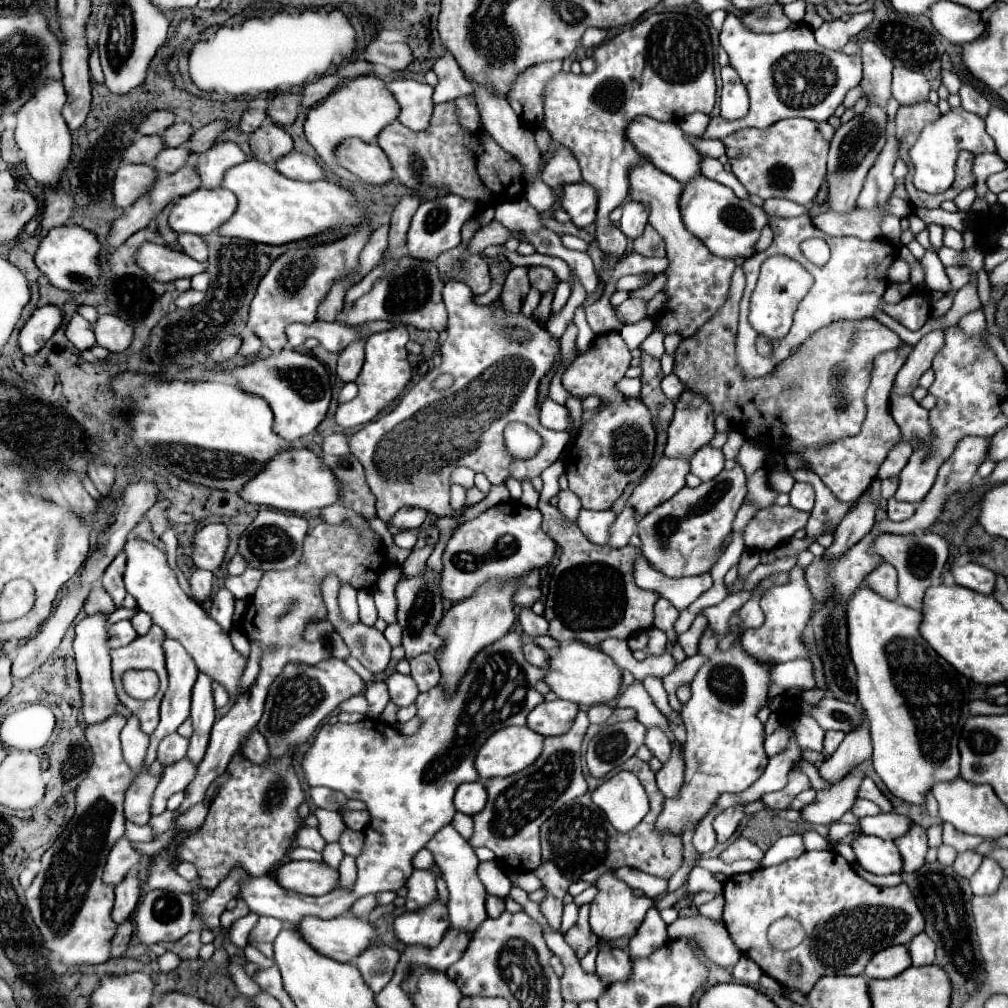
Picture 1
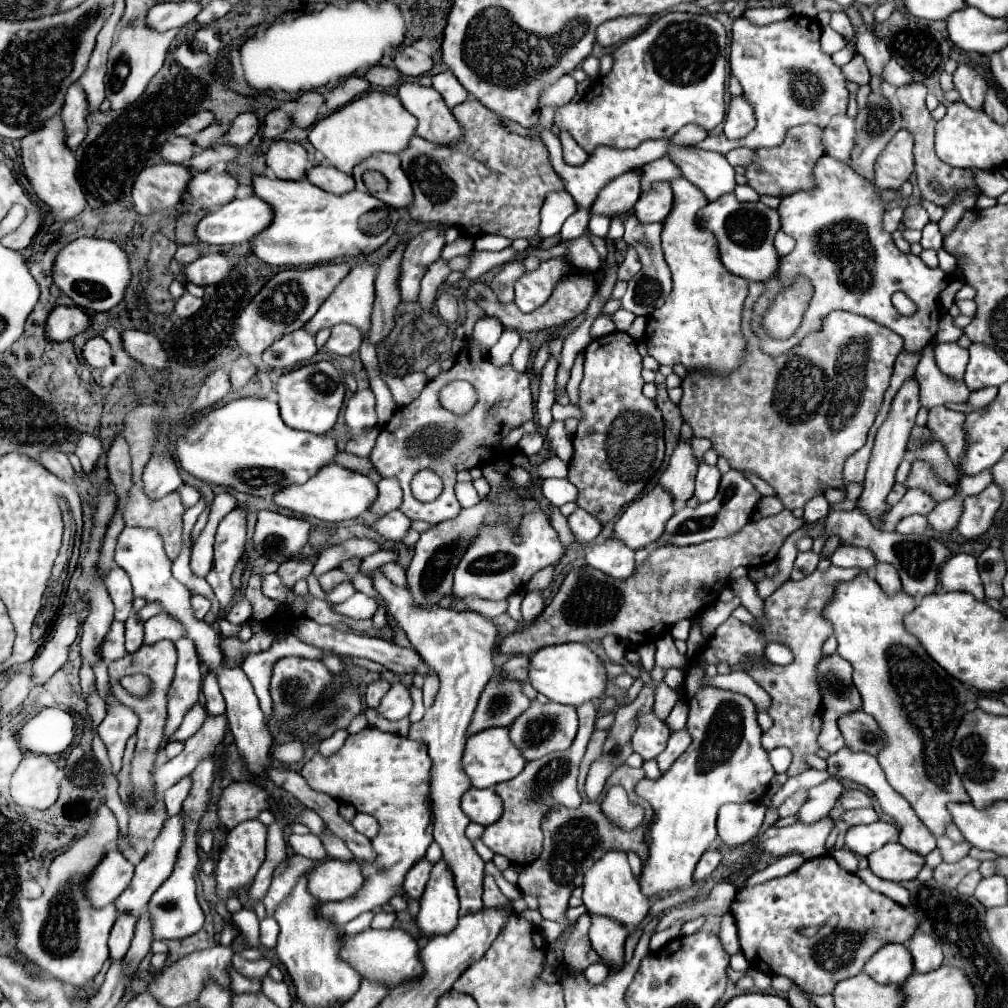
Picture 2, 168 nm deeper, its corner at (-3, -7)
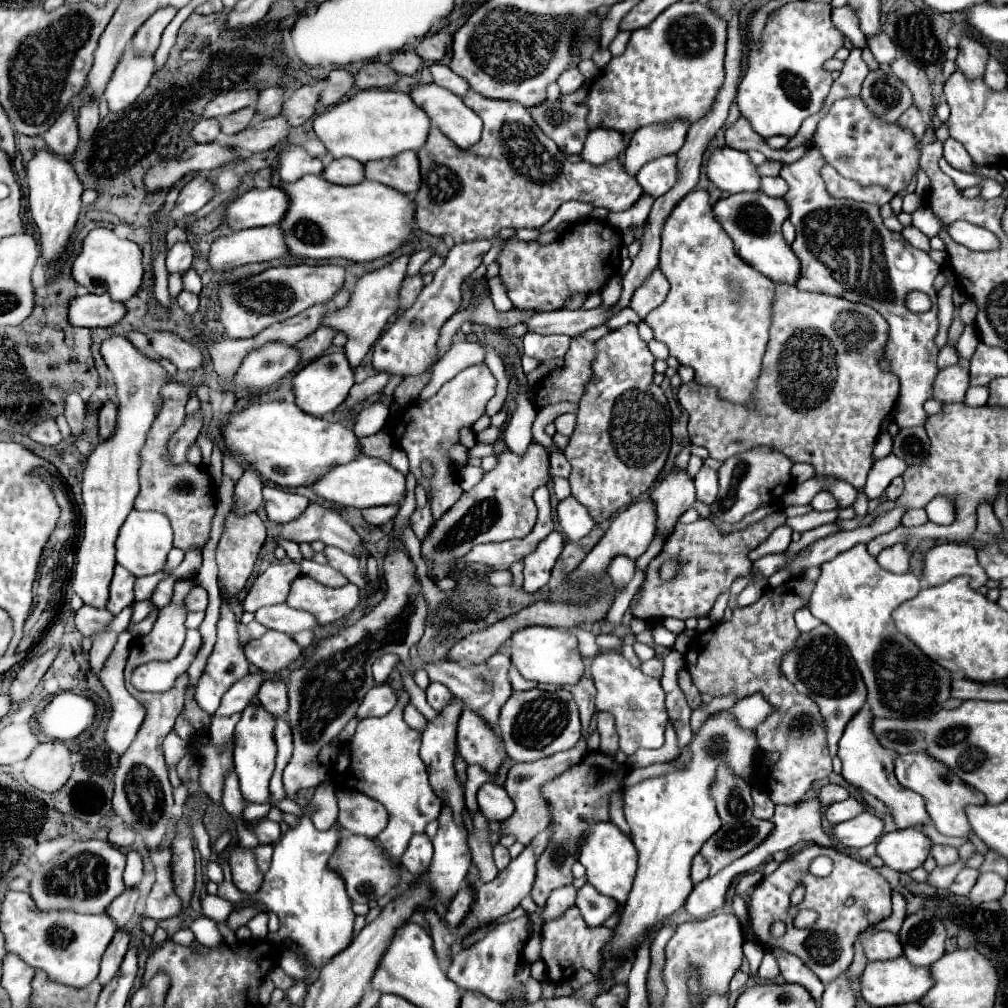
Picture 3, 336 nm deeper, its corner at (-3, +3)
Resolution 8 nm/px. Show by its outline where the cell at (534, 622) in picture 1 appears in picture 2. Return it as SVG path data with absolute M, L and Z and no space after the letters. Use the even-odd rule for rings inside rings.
M526 592L524 602L522 602L522 618L526 624L534 622L544 610L544 602L542 602L542 594L540 592Z

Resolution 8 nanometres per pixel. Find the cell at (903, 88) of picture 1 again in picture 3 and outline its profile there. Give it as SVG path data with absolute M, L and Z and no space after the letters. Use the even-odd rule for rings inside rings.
M878 32L876 36L866 38L866 42L868 42L868 48L872 50L874 58L880 64L890 64L896 58L896 46L892 44L892 40L886 32Z

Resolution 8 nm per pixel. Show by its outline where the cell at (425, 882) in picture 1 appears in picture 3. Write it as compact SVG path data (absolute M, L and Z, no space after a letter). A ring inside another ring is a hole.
M414 834L410 838L410 844L406 852L402 854L400 862L406 870L410 870L414 876L422 876L432 860L432 840L426 834Z

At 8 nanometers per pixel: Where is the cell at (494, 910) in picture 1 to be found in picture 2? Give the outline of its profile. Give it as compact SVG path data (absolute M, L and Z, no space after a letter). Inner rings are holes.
M492 876L484 878L484 906L486 908L506 908L510 900L500 892Z

